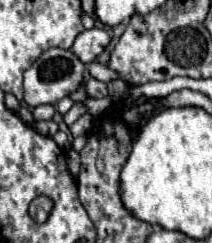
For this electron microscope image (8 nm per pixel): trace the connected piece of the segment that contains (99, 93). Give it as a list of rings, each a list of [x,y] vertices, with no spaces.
[[[92,77],[86,82],[86,85],[84,83],[84,89],[87,96],[91,98],[101,98],[109,95],[107,84]]]

